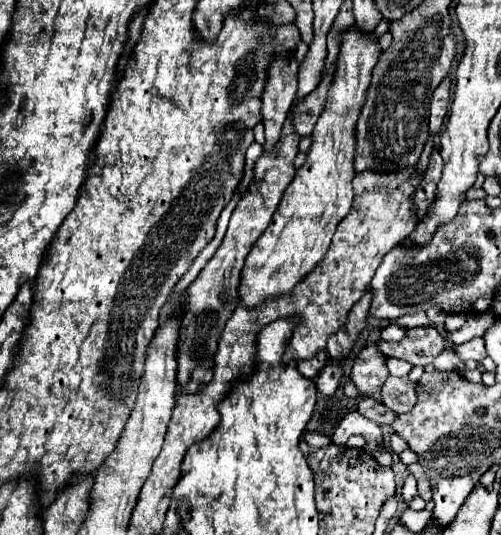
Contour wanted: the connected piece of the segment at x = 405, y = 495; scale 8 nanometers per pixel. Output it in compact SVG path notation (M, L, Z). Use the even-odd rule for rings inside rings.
M407 476L405 484L403 484L403 490L401 490L401 498L403 498L405 504L409 504L415 496L417 496L417 484L415 484L415 478L413 478L413 476Z

